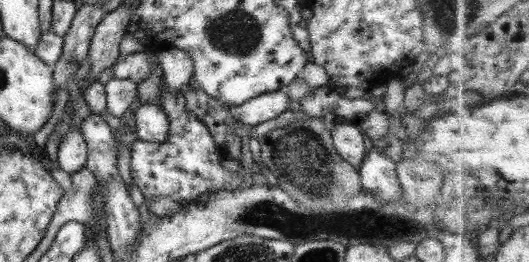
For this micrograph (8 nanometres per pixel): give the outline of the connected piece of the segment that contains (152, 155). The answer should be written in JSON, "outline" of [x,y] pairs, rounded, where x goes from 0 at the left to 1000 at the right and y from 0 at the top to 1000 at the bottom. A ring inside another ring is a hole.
{"outline":[[[304,305],[299,340],[301,408],[318,466],[314,531],[302,546],[255,534],[246,557],[246,672],[274,771],[289,748],[316,748],[346,779],[391,729],[439,729],[456,710],[459,676],[418,634],[418,603],[429,595],[423,569],[406,550],[391,485],[353,427],[340,340],[314,340]]]}

